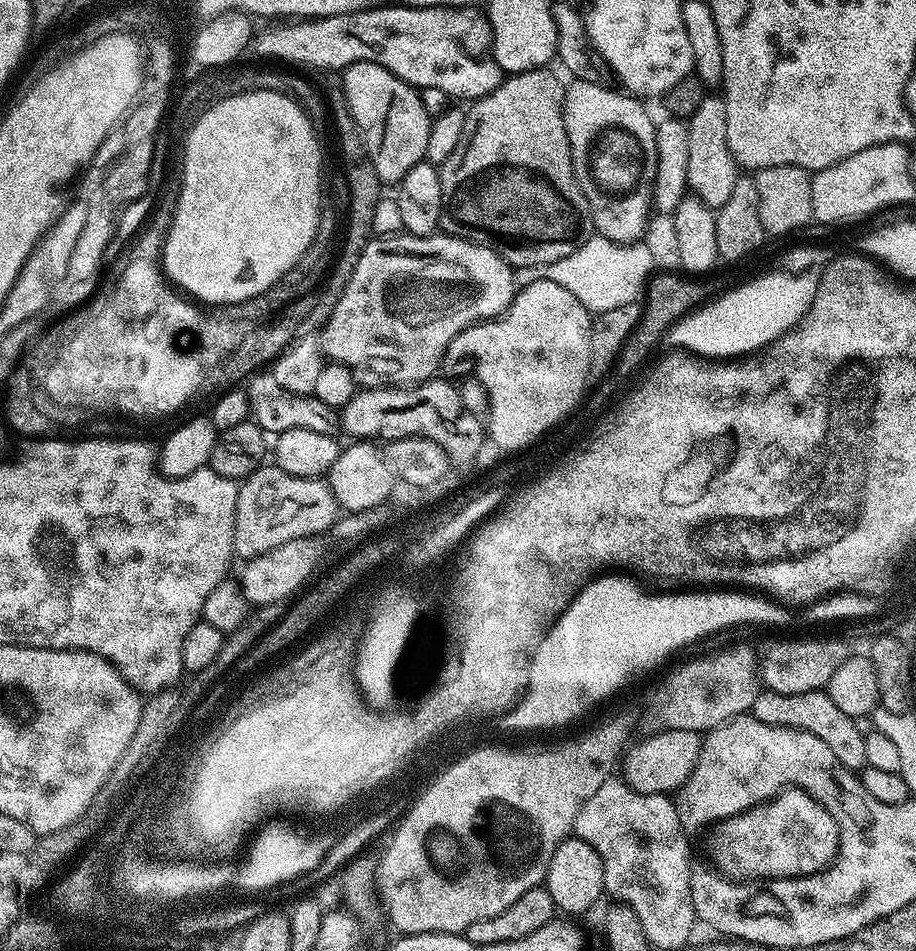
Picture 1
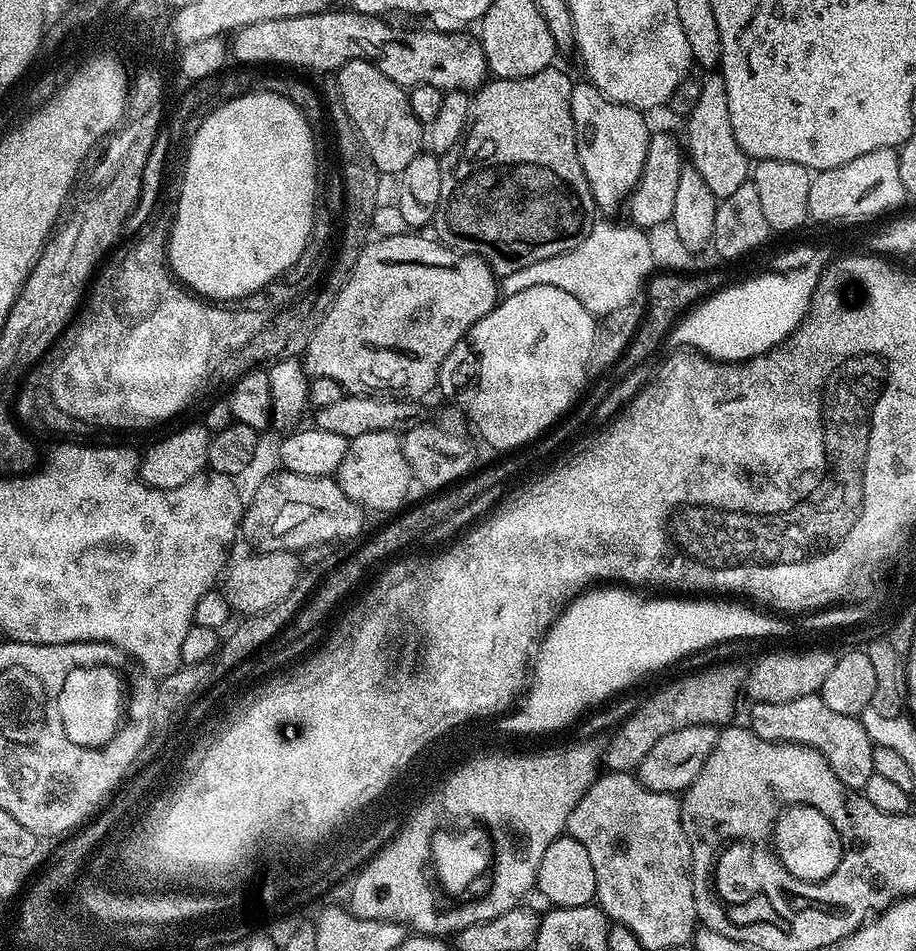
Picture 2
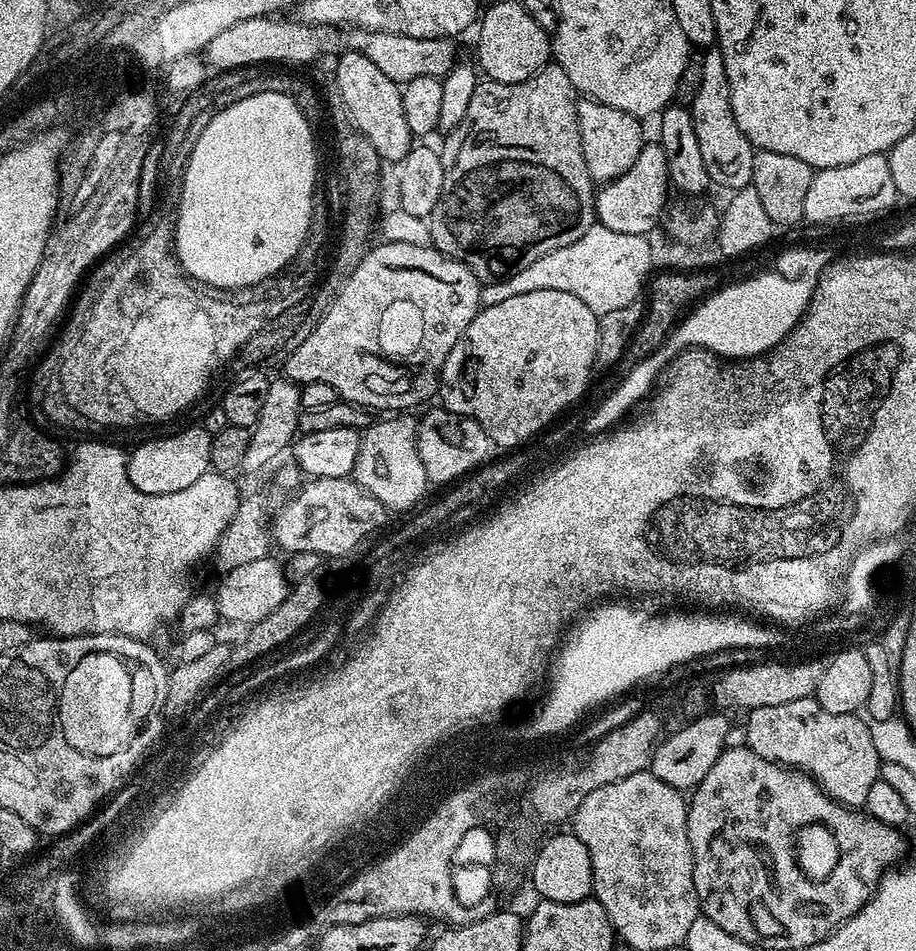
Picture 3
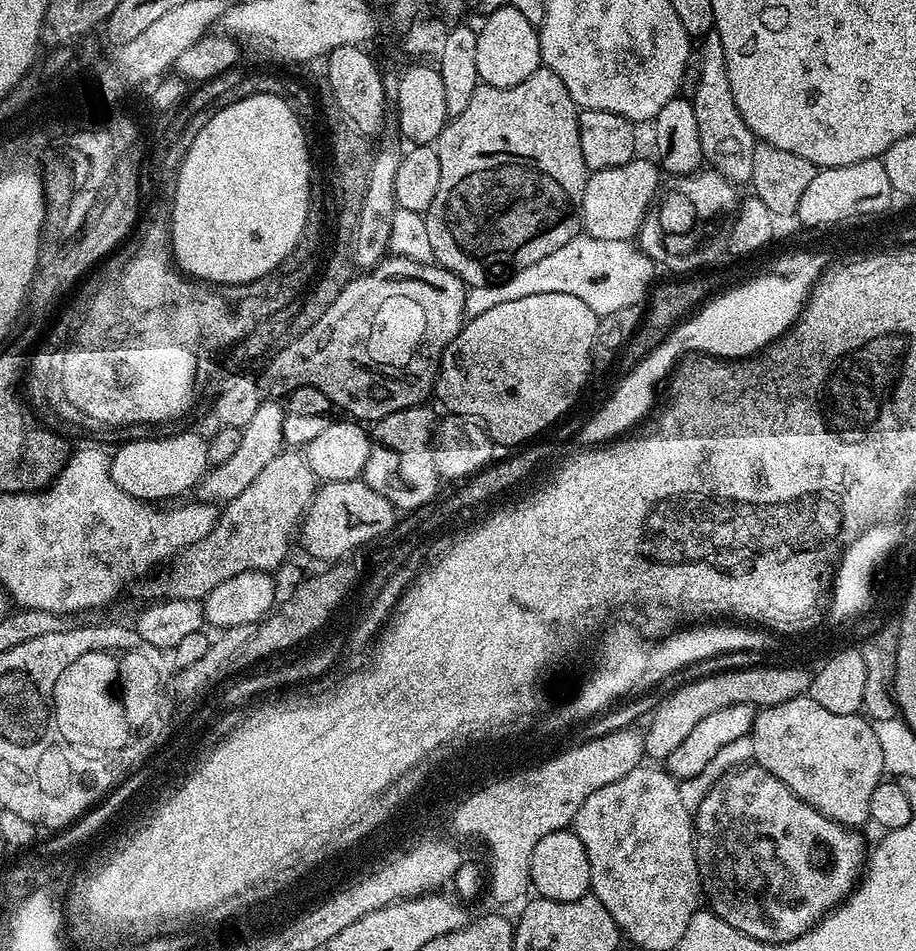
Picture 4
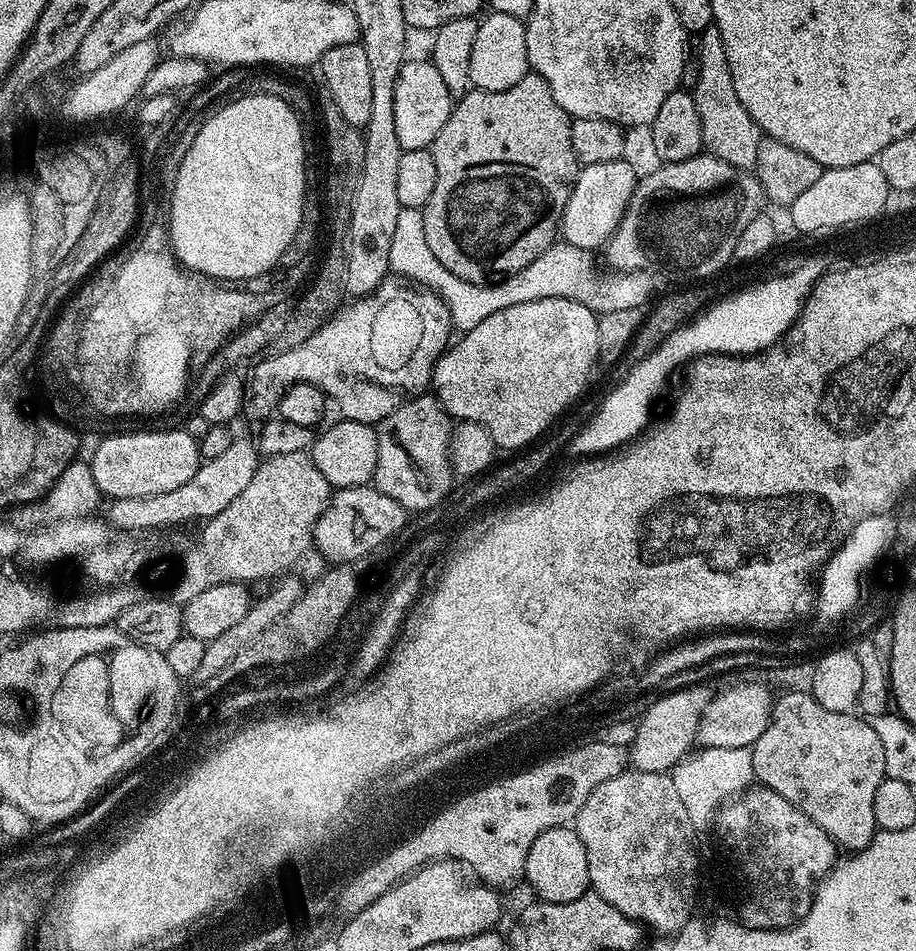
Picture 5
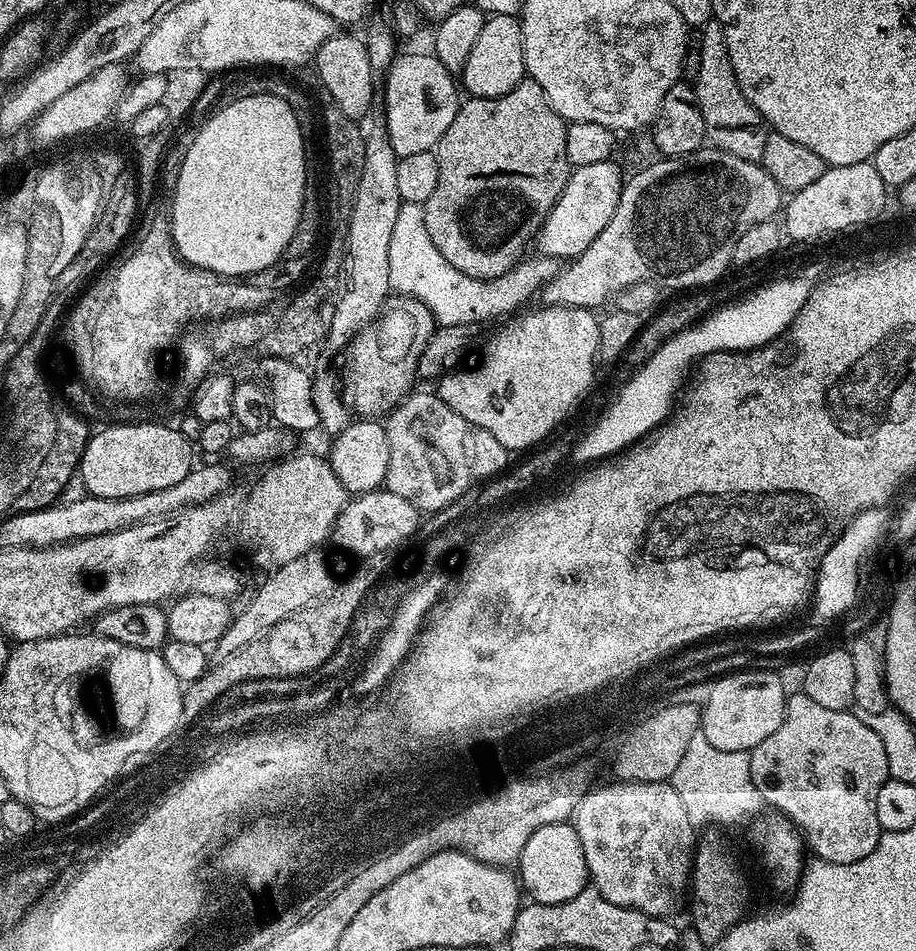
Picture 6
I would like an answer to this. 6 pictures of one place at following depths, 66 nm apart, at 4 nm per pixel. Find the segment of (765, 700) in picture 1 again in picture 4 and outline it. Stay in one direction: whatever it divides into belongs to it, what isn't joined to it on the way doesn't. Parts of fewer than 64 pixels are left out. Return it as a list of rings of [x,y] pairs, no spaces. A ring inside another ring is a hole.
[[[805,694],[798,698],[790,698],[790,702],[778,702],[778,706],[770,706],[757,711],[751,730],[752,738],[752,760],[765,768],[774,778],[778,778],[788,787],[798,798],[802,798],[810,806],[814,806],[826,818],[844,825],[845,828],[859,829],[860,824],[868,824],[870,820],[870,794],[874,794],[874,786],[878,786],[880,781],[885,779],[884,763],[882,762],[882,749],[878,746],[878,737],[874,734],[871,723],[860,714],[833,714],[831,710],[825,710],[823,706],[818,706],[811,696]]]

